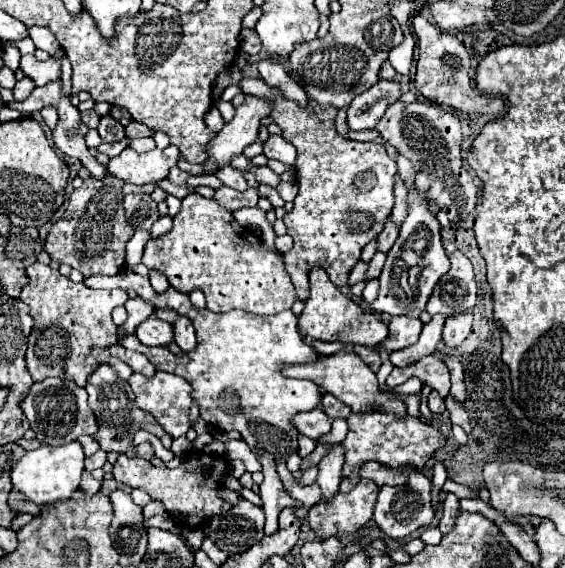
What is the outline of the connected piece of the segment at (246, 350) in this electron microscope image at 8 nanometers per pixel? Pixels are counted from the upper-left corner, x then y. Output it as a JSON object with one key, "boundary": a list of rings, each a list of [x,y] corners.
{"boundary":[[[120,271],[118,275],[92,275],[86,277],[84,283],[92,289],[124,289],[124,291],[136,291],[136,295],[144,297],[148,303],[152,303],[156,309],[174,309],[178,311],[178,315],[188,317],[194,323],[196,335],[198,335],[198,347],[192,353],[182,353],[182,355],[174,355],[172,351],[168,351],[166,347],[146,347],[142,345],[136,335],[124,339],[124,347],[138,351],[142,355],[146,355],[150,359],[150,363],[158,369],[158,371],[170,371],[174,375],[184,377],[190,385],[192,385],[192,401],[198,403],[200,407],[200,417],[212,425],[218,431],[232,431],[236,429],[242,439],[248,443],[248,447],[252,449],[252,453],[256,455],[256,459],[262,465],[262,473],[264,473],[264,481],[260,485],[260,499],[262,499],[262,509],[266,513],[266,527],[264,533],[276,533],[278,527],[278,515],[282,509],[286,507],[300,507],[302,503],[296,501],[294,497],[290,497],[286,493],[286,489],[282,487],[282,481],[276,473],[276,465],[284,463],[292,453],[298,451],[298,429],[292,423],[292,417],[302,411],[302,409],[316,409],[318,407],[318,385],[312,385],[310,381],[300,381],[300,379],[290,379],[282,375],[282,365],[294,365],[294,363],[312,363],[318,359],[318,353],[314,351],[312,345],[308,345],[296,327],[296,315],[286,309],[278,315],[252,315],[252,313],[244,313],[244,311],[230,311],[230,313],[212,313],[212,311],[198,311],[192,303],[190,297],[178,291],[172,291],[172,287],[168,287],[166,293],[156,293],[148,281],[148,277],[140,277],[134,275],[130,271]]]}

